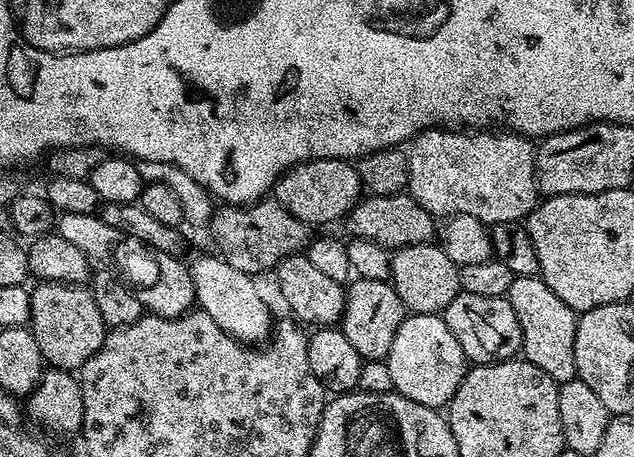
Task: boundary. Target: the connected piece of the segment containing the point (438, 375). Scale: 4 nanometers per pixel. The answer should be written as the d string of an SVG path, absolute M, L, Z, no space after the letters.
M408 313L401 328L397 328L397 336L393 336L385 361L394 393L434 410L446 407L469 369L461 344L457 344L453 332L437 314Z

